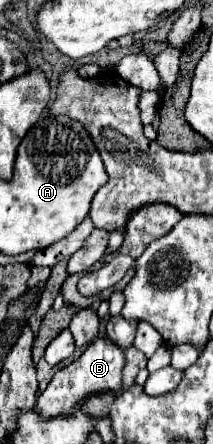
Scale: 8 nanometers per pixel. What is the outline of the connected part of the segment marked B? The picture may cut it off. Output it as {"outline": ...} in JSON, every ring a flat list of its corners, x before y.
{"outline":[[98,338,84,350,84,354,78,360,74,360,70,366,54,374,48,388,38,396,34,410,44,418,76,414,82,406,82,400,86,400,86,396,98,392,120,392,122,368,124,368,124,350,106,338]]}

